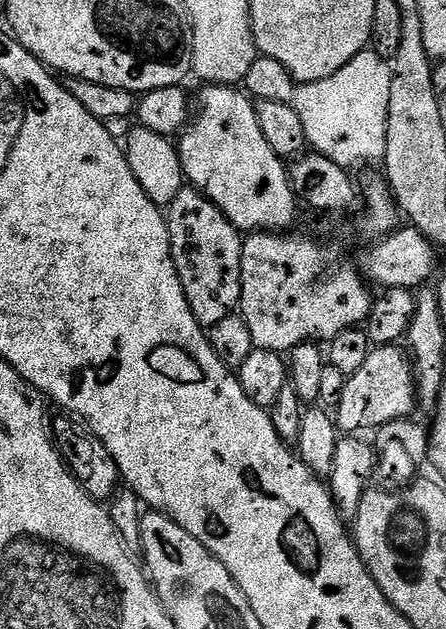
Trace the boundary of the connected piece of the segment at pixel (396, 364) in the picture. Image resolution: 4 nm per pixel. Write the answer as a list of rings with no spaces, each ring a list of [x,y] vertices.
[[[399,345],[376,347],[369,353],[369,357],[365,357],[365,365],[361,365],[361,369],[357,369],[357,373],[353,373],[346,380],[337,406],[337,412],[339,412],[337,426],[343,433],[358,432],[358,427],[363,431],[369,430],[370,427],[378,429],[387,423],[408,418],[412,414],[411,410],[416,409],[416,407],[415,372],[408,352]]]

